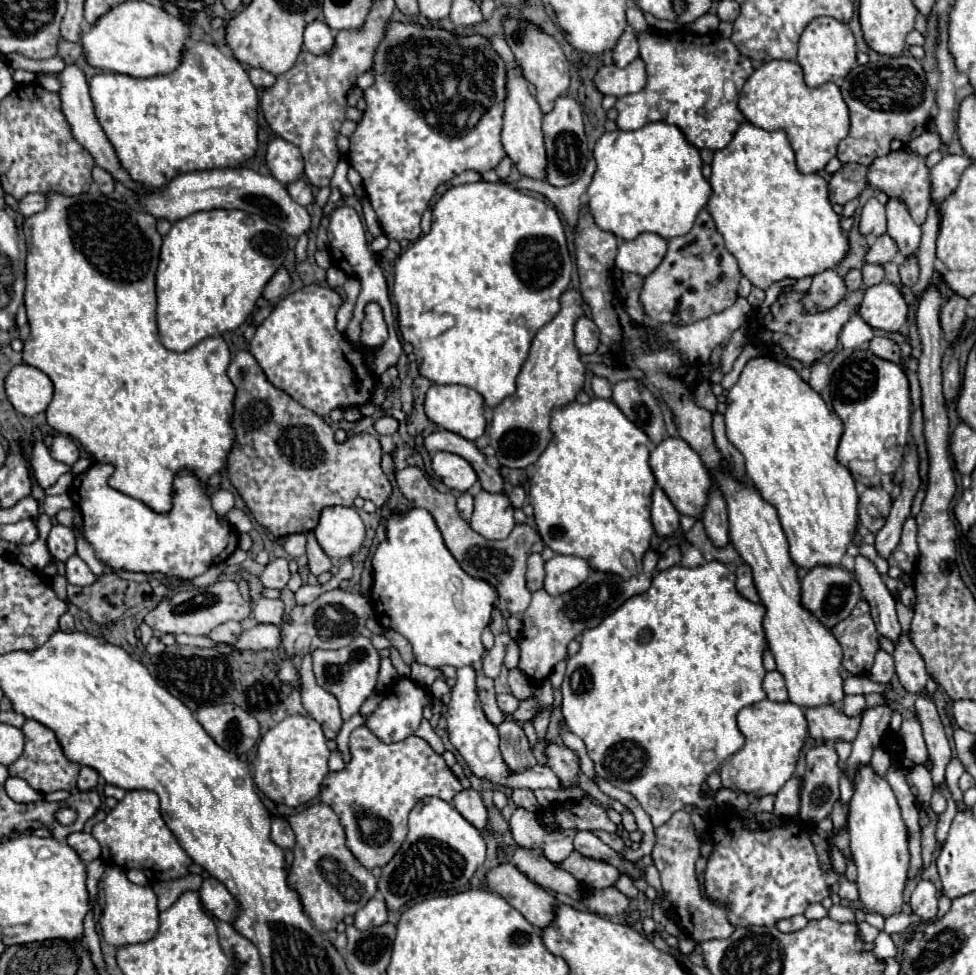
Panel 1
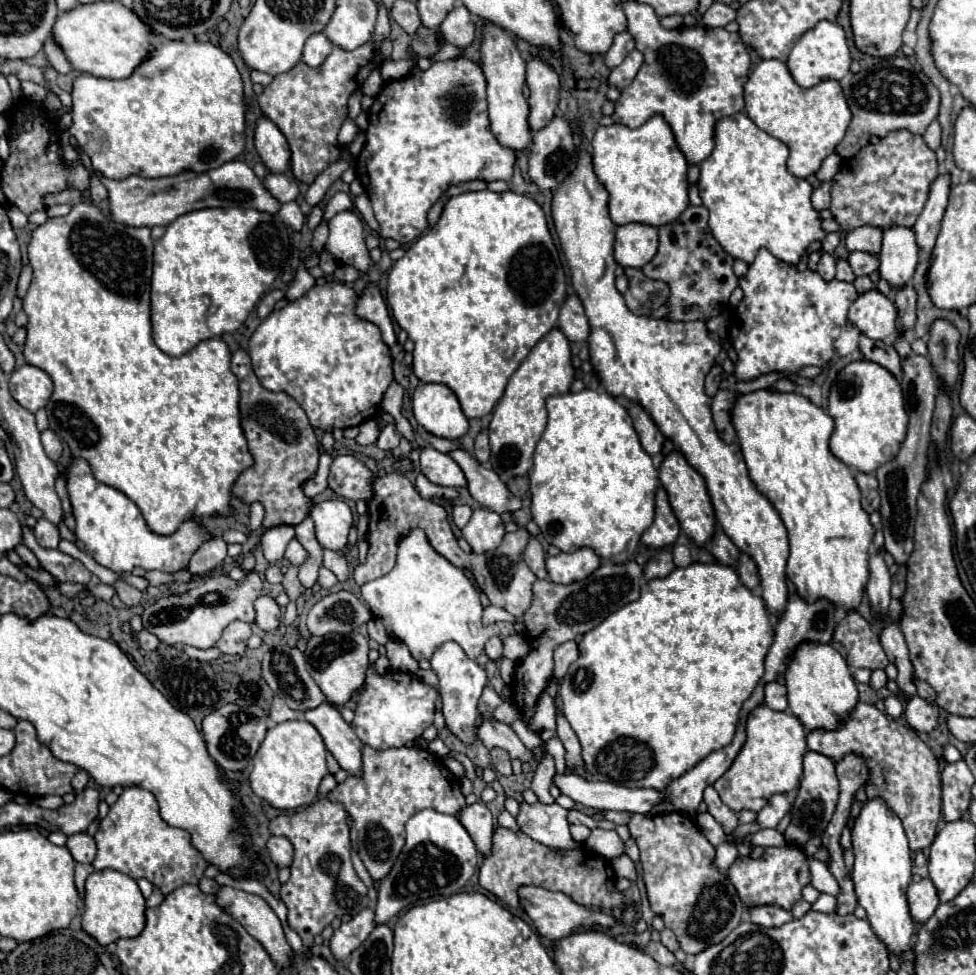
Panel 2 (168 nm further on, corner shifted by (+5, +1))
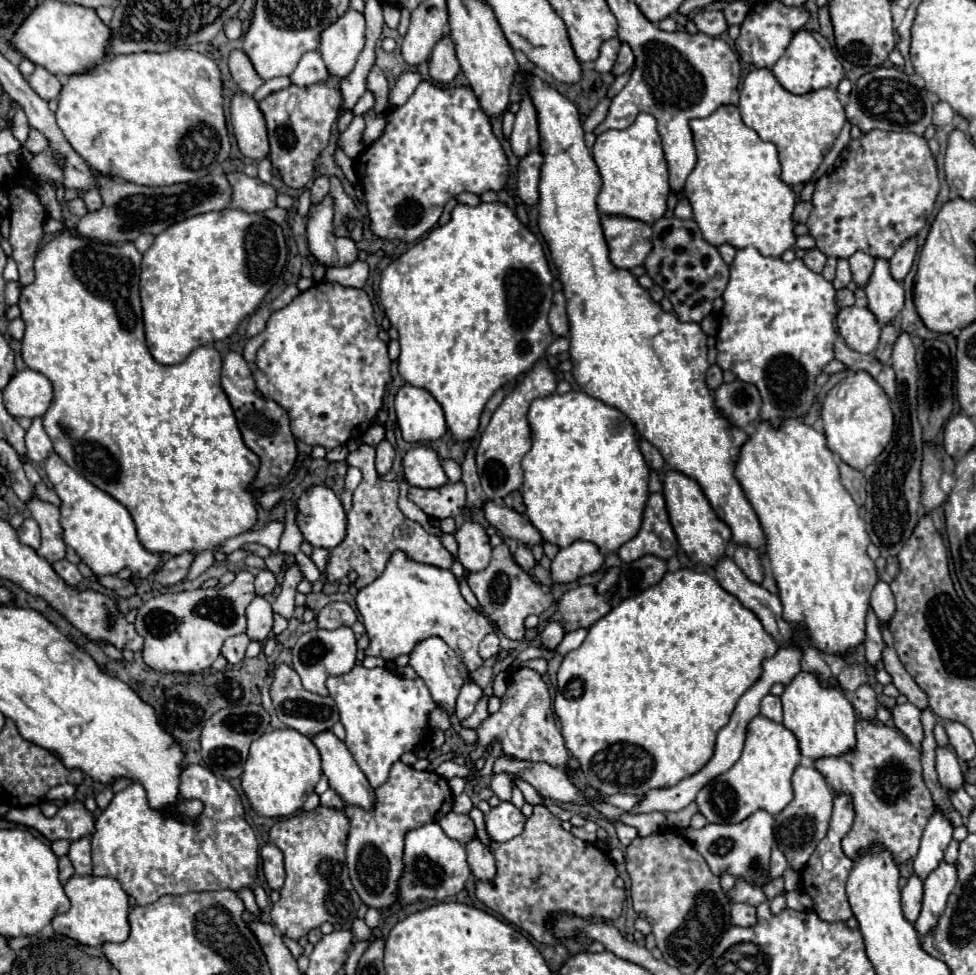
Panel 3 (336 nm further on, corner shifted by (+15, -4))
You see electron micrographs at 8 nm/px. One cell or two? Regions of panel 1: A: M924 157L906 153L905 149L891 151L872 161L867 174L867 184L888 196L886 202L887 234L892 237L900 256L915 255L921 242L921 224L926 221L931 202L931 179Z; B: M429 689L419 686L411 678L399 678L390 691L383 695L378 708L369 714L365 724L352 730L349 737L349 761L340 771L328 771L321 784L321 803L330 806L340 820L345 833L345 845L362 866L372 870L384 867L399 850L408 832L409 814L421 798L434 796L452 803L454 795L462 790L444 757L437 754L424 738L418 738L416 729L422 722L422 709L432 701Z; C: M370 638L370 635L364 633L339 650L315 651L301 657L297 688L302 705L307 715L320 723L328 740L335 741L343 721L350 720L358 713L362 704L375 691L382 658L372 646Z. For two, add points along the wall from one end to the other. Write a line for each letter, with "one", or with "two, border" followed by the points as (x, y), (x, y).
A: two, border (888, 197), (899, 197), (905, 204), (911, 217), (920, 225)
B: two, border (365, 723), (373, 733), (387, 742), (397, 741), (410, 733), (413, 734)
C: two, border (311, 654), (310, 658), (315, 679), (338, 702), (342, 721)

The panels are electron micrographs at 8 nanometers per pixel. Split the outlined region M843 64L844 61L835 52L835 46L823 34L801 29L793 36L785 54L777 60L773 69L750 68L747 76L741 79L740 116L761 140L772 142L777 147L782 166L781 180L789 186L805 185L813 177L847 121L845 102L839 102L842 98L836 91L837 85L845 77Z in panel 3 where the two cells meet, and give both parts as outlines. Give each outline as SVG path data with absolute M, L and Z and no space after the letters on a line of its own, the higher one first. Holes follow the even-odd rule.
M798 30L785 50L785 54L777 60L771 69L775 79L791 94L808 94L819 88L837 89L844 75L844 61L835 52L835 46L829 40L813 30Z
M750 68L747 76L741 79L739 87L740 100L739 112L747 127L757 132L759 138L763 141L772 142L777 147L777 153L782 166L781 180L789 186L805 185L813 177L827 152L831 150L835 140L839 136L845 122L847 121L844 105L845 102L839 102L842 99L836 89L819 88L808 94L791 94L779 84L775 79L771 69Z

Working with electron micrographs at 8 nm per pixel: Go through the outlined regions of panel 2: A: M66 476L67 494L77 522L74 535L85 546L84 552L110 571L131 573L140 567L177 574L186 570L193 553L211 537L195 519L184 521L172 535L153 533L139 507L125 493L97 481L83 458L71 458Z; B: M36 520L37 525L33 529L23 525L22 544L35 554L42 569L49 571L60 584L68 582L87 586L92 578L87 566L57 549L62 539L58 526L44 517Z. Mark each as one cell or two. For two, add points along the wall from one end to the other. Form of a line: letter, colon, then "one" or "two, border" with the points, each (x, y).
A: one
B: two, border (32, 529), (35, 540), (42, 546), (56, 548)

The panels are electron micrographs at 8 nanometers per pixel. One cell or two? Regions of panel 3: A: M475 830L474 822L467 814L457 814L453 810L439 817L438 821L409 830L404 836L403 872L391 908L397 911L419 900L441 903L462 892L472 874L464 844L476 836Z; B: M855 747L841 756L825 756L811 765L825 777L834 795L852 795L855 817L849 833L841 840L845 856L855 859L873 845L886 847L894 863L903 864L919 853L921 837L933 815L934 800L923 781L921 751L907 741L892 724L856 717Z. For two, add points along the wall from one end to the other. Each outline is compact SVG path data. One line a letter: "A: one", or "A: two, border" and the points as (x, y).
A: two, border (438, 821), (440, 827), (450, 837), (463, 844)
B: one

